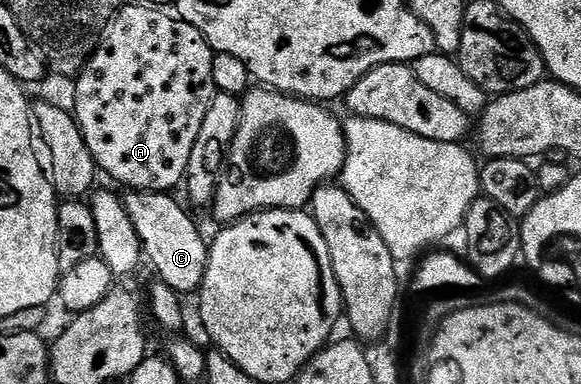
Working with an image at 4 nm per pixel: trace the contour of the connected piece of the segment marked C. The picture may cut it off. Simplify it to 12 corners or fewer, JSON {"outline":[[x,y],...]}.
{"outline":[[165,192],[122,197],[146,263],[198,293],[208,237]]}

